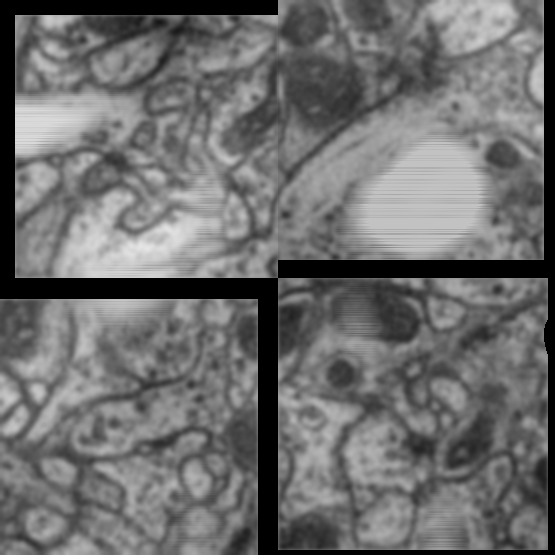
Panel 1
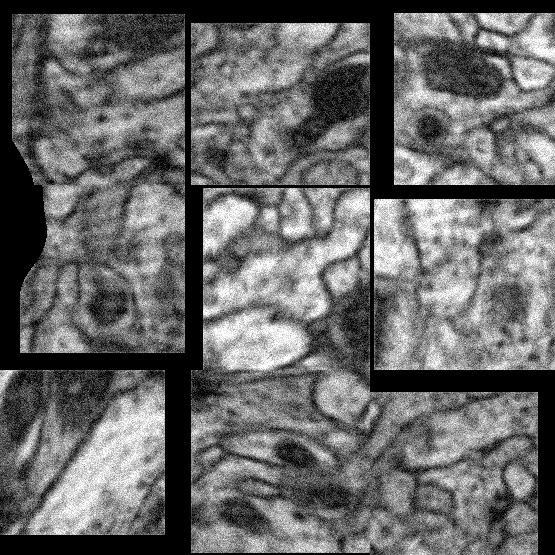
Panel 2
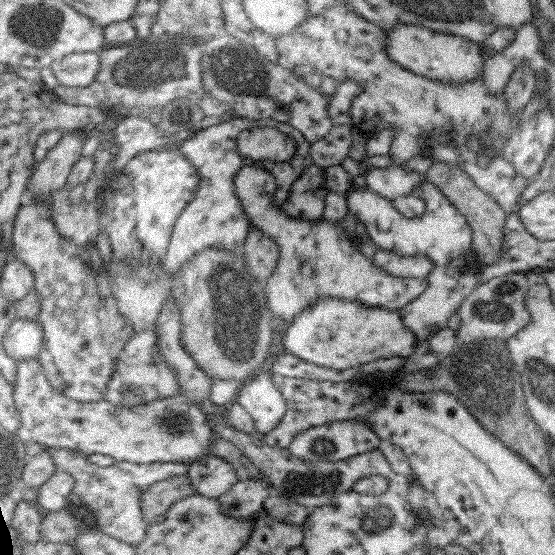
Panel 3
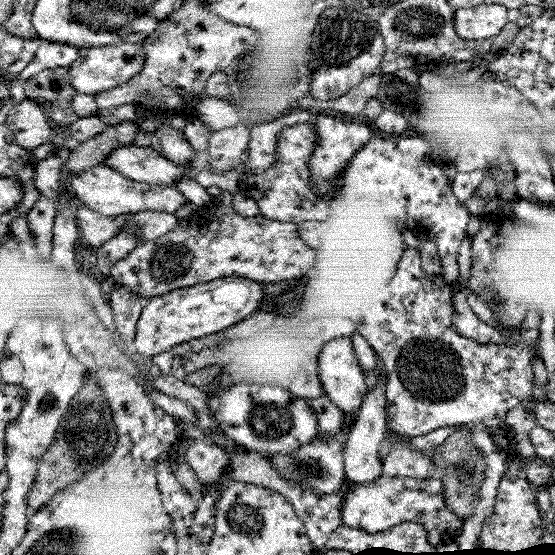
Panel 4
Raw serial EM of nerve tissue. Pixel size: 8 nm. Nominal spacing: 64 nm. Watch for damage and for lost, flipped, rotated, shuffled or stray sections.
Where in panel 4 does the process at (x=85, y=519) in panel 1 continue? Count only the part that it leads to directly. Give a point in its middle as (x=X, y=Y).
(x=386, y=503)

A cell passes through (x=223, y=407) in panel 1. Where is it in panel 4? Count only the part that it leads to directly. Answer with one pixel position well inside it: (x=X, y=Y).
(x=434, y=375)

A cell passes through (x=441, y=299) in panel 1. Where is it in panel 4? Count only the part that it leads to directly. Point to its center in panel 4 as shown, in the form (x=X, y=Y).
(x=475, y=22)

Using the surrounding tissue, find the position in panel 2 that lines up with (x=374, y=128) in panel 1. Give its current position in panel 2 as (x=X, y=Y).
(x=127, y=415)

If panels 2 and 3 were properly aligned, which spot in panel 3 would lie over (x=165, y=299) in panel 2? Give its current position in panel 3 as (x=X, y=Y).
(x=421, y=305)

